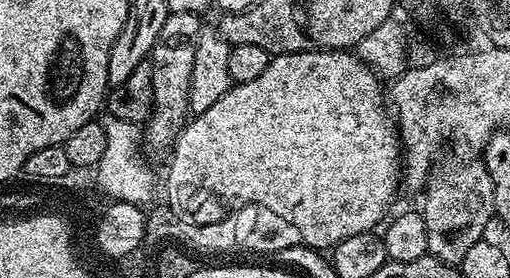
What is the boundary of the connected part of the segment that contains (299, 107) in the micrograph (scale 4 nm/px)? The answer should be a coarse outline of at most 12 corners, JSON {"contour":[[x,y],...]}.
{"contour":[[310,49],[194,114],[165,181],[262,199],[316,251],[401,185],[381,78]]}

